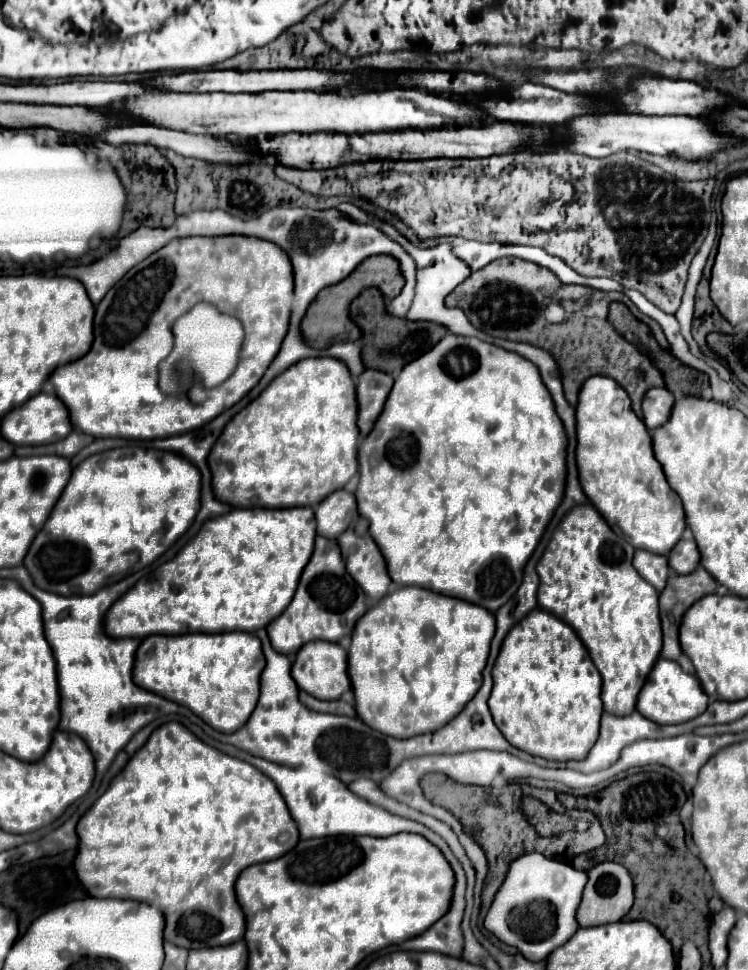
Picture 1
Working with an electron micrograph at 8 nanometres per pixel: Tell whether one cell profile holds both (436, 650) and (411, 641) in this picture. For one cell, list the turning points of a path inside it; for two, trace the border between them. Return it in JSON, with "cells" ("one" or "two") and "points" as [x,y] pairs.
{"cells":"one","points":[[423,647]]}

